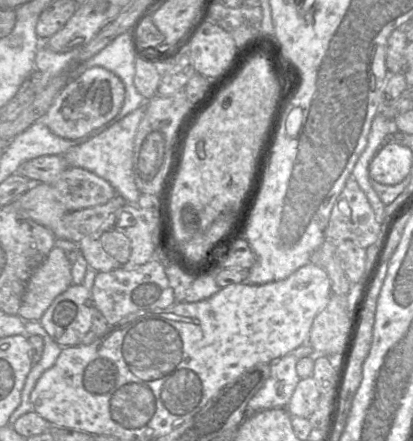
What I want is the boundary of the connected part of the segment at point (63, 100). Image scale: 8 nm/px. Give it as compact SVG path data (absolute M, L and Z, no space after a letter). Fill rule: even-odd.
M92 67L71 79L54 99L41 121L55 135L64 139L78 139L113 119L125 101L122 80L103 67Z

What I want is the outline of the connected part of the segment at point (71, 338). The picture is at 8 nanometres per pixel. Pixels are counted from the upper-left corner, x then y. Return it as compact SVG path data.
M70 285L58 295L39 320L49 336L61 347L79 345L91 330L91 289L81 285Z

